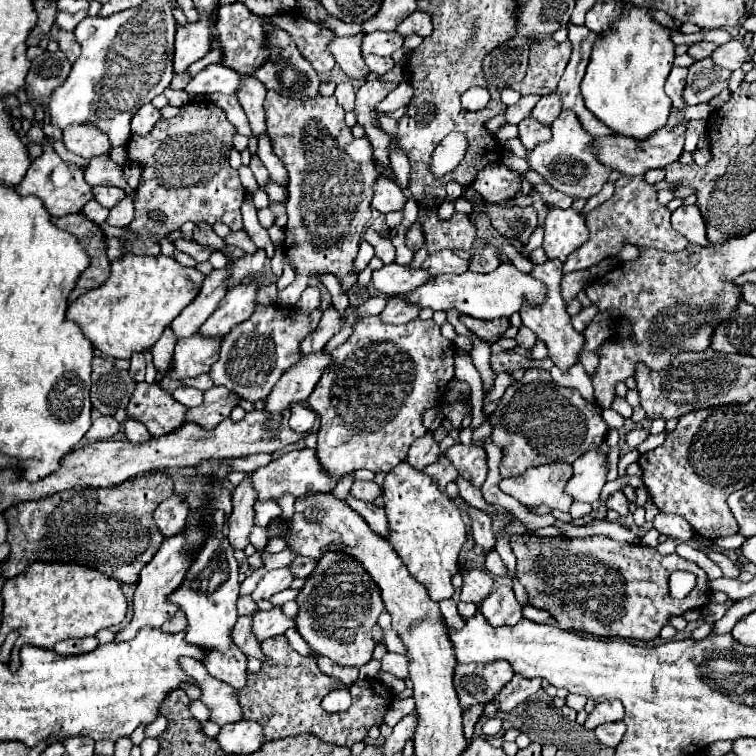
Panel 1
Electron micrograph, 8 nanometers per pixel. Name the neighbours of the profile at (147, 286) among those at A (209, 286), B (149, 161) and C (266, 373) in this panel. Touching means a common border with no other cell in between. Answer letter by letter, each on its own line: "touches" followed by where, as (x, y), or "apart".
A: touches (188, 303)
B: touches (142, 254)
C: apart

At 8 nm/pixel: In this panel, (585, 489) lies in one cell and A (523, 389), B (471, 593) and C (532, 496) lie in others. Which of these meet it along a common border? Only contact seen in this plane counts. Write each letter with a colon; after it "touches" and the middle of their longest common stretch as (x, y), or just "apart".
A: touches (584, 453)
B: apart
C: touches (567, 483)

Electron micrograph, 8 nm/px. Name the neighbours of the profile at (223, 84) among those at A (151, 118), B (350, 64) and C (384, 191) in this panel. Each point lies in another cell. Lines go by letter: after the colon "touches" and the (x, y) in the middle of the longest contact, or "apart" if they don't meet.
A: apart
B: apart
C: apart

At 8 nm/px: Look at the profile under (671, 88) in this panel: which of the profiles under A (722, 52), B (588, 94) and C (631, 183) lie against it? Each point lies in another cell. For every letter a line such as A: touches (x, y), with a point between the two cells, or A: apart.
A: apart
B: touches (664, 89)
C: apart

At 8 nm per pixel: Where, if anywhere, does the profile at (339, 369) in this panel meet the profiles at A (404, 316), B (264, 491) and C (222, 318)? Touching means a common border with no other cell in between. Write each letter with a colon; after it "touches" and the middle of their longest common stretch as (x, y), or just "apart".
A: touches (395, 324)
B: touches (322, 467)
C: apart

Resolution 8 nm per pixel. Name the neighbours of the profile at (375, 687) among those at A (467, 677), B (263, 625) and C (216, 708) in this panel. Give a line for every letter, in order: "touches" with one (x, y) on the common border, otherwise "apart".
A: apart
B: touches (272, 637)
C: touches (238, 704)

